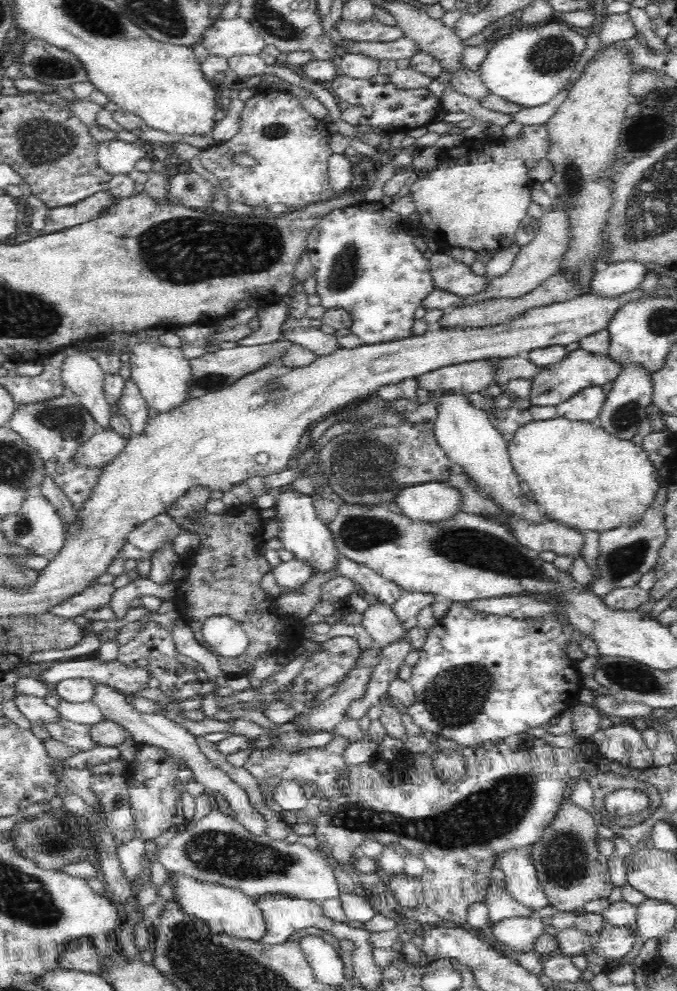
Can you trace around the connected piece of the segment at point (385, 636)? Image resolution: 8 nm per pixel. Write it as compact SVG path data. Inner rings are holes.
M370 599L369 606L362 615L362 627L380 648L409 634L409 630L398 620L391 604Z

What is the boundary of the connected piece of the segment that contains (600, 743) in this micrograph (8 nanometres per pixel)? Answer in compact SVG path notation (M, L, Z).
M616 725L606 730L597 730L585 738L594 742L602 758L616 760L624 766L646 770L654 767L652 751L646 748L640 731L626 725Z

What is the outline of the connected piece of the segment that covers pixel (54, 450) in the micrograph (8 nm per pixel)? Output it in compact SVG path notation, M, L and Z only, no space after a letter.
M60 396L48 402L18 406L14 416L10 418L10 427L37 451L45 463L47 476L64 493L72 507L78 512L82 511L84 506L91 502L98 478L102 476L105 468L104 465L88 467L74 459L84 442L88 442L99 429L92 413L79 403L78 397Z

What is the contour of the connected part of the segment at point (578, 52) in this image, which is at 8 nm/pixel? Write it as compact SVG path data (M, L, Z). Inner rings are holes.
M558 21L516 30L489 49L479 66L480 79L491 94L504 101L522 108L542 106L564 89L564 85L576 72L584 50L584 33Z

